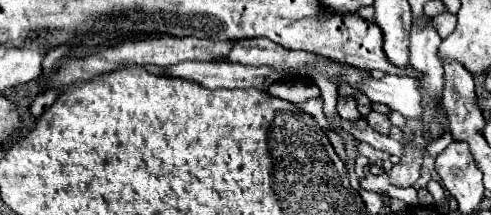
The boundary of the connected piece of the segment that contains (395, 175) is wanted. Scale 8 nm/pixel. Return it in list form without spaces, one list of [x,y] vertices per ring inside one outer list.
[[[408,118],[406,124],[400,128],[404,134],[404,152],[398,164],[392,166],[392,170],[388,172],[390,176],[390,184],[406,188],[410,184],[414,184],[420,178],[420,170],[422,170],[422,150],[426,148],[428,140],[422,136],[422,122],[416,118]]]

